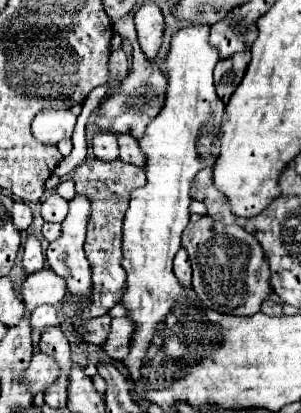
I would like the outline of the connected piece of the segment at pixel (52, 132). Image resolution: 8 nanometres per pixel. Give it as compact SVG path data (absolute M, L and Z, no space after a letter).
M71 110L41 112L31 124L33 136L43 144L59 144L61 140L69 140L73 136L75 120L77 116Z

